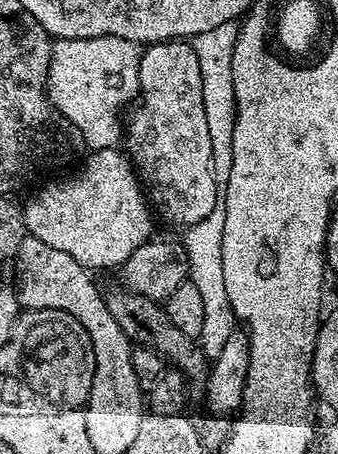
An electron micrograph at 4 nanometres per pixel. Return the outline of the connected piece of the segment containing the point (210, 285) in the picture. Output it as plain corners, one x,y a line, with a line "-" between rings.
207,218
197,224
192,224
183,233
183,236
182,251
185,260
188,261
188,280
198,290
204,311
198,343
205,357
213,358
221,353
222,346
234,331
234,317
231,308
228,306
226,288
222,282
222,252
220,250
222,230
220,229
220,220

